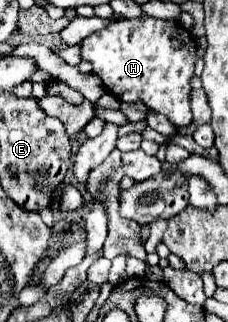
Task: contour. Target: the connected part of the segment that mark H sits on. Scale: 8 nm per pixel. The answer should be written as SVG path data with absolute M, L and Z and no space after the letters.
M153 17L121 19L81 41L81 59L93 65L93 73L109 93L119 101L143 101L149 109L163 113L177 129L191 125L189 79L193 77L195 53L193 35L181 23Z

